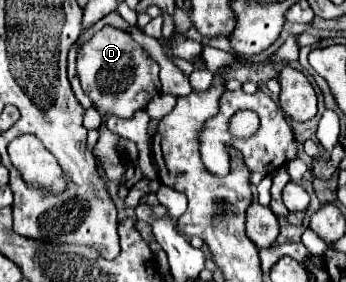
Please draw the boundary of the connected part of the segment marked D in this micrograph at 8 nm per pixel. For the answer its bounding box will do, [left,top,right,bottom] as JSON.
[78,26,160,118]

